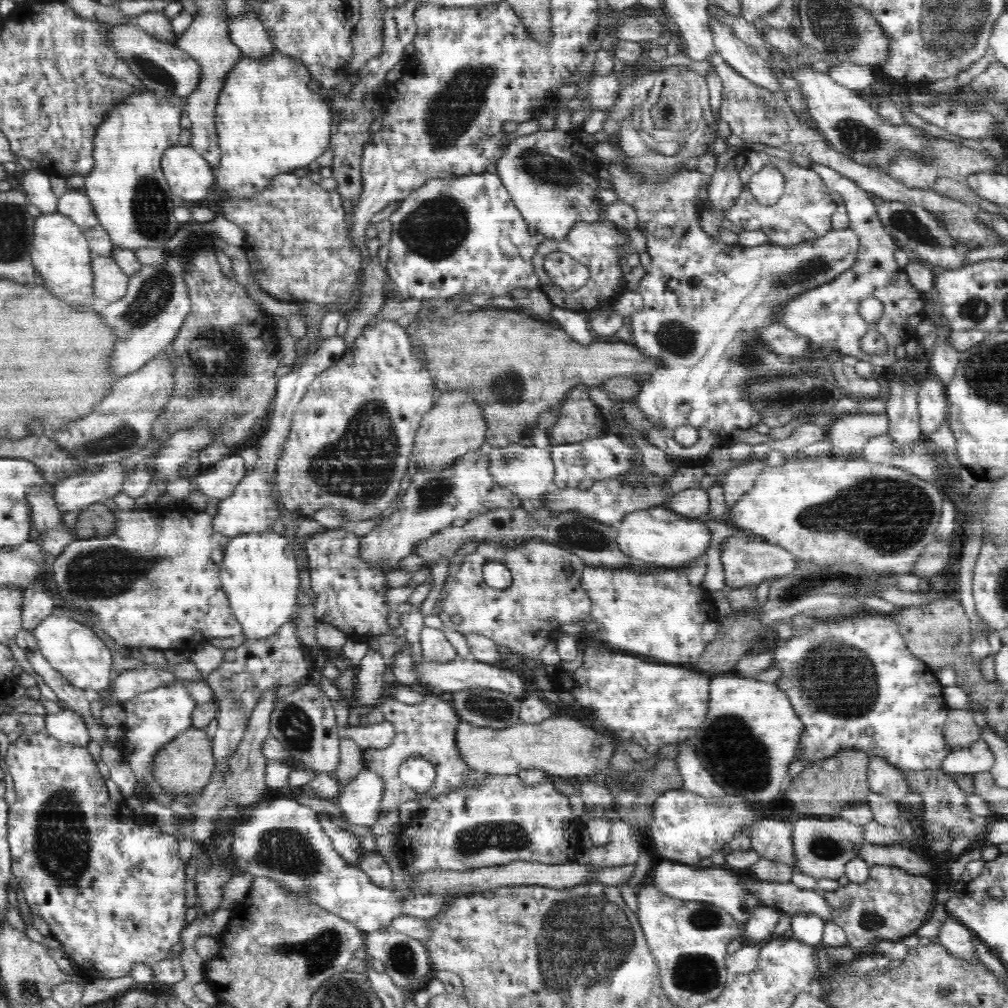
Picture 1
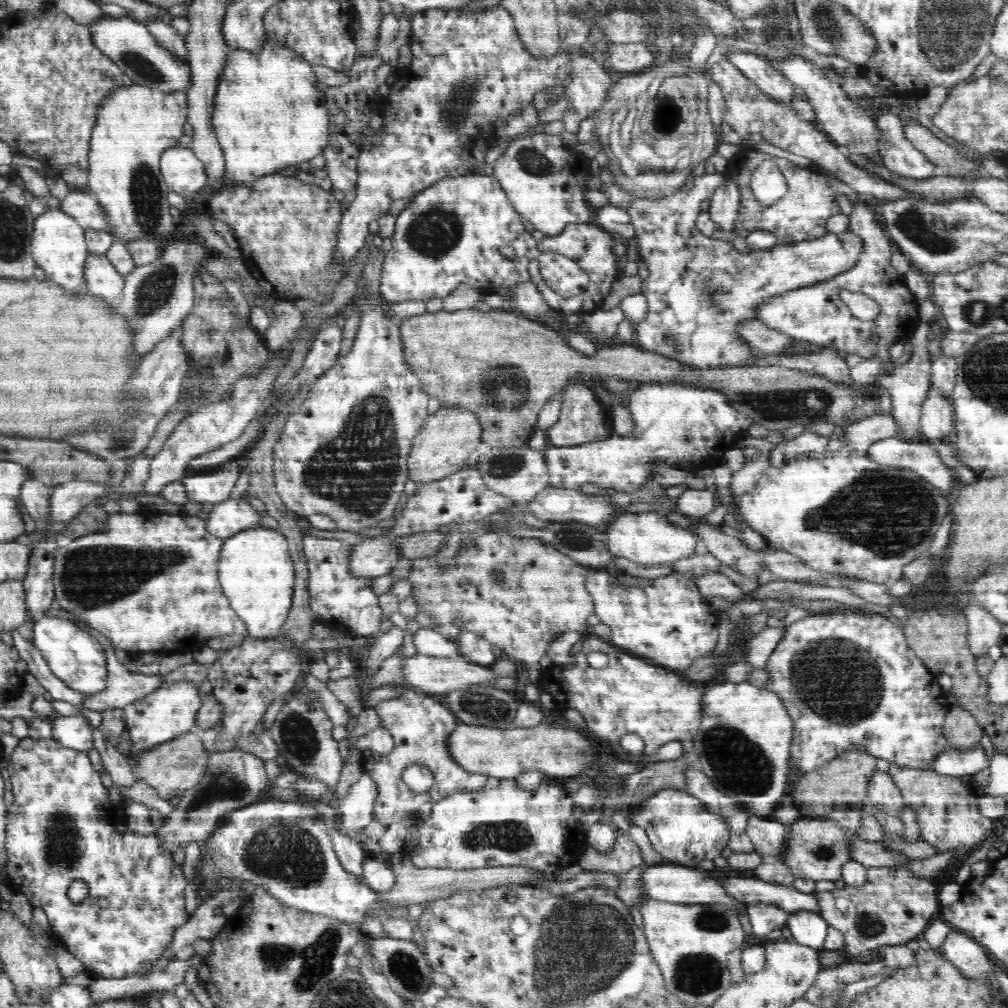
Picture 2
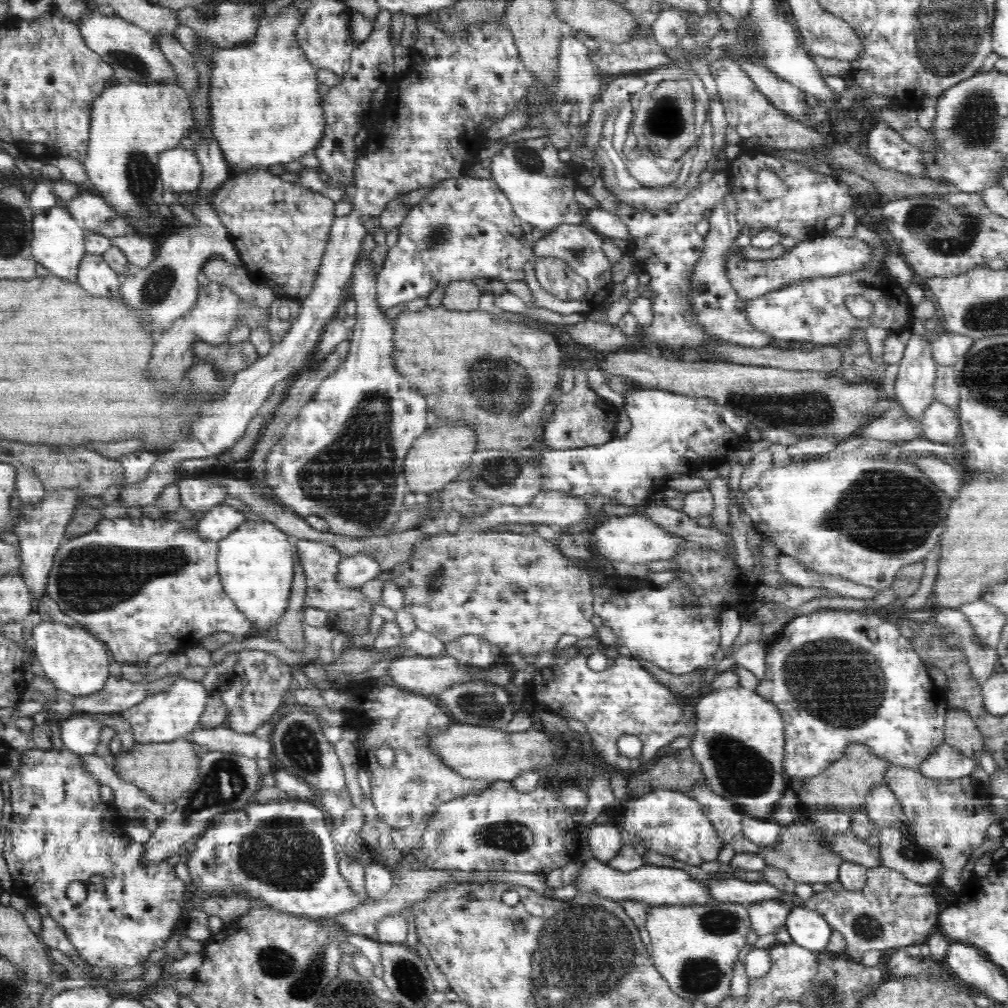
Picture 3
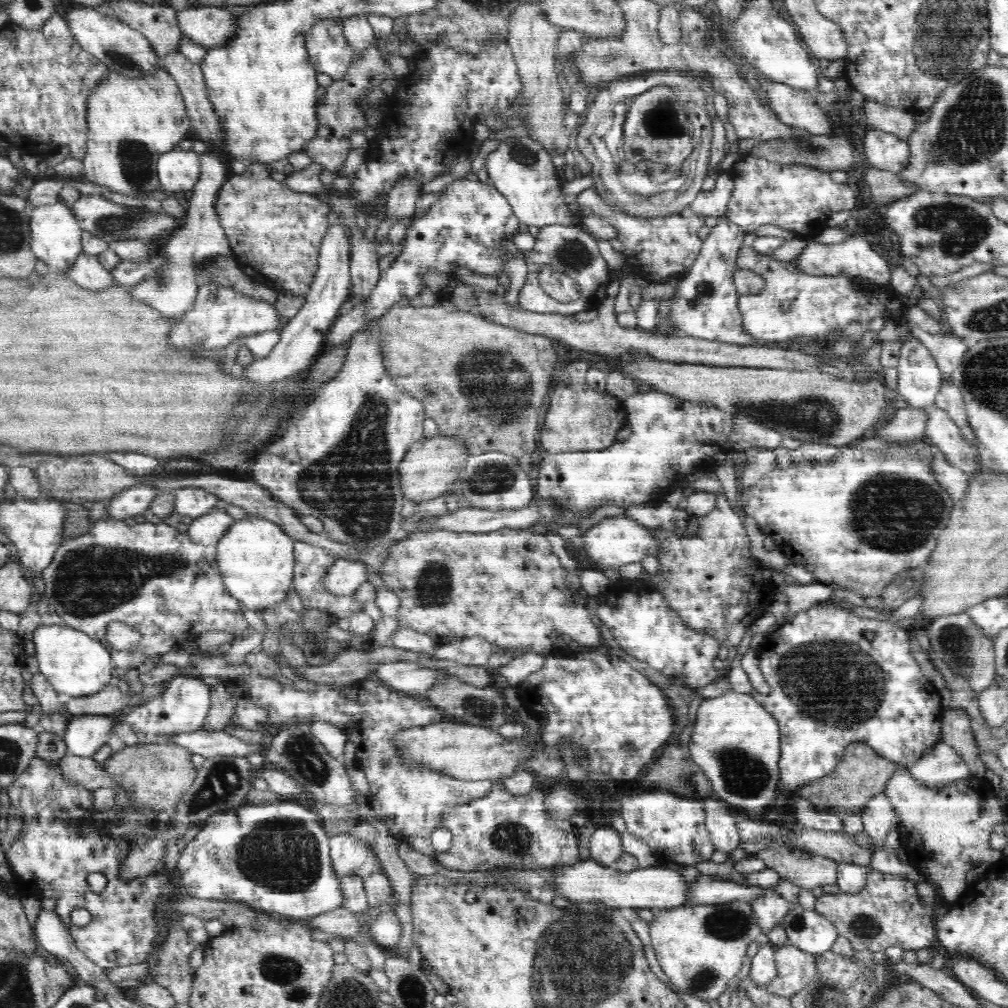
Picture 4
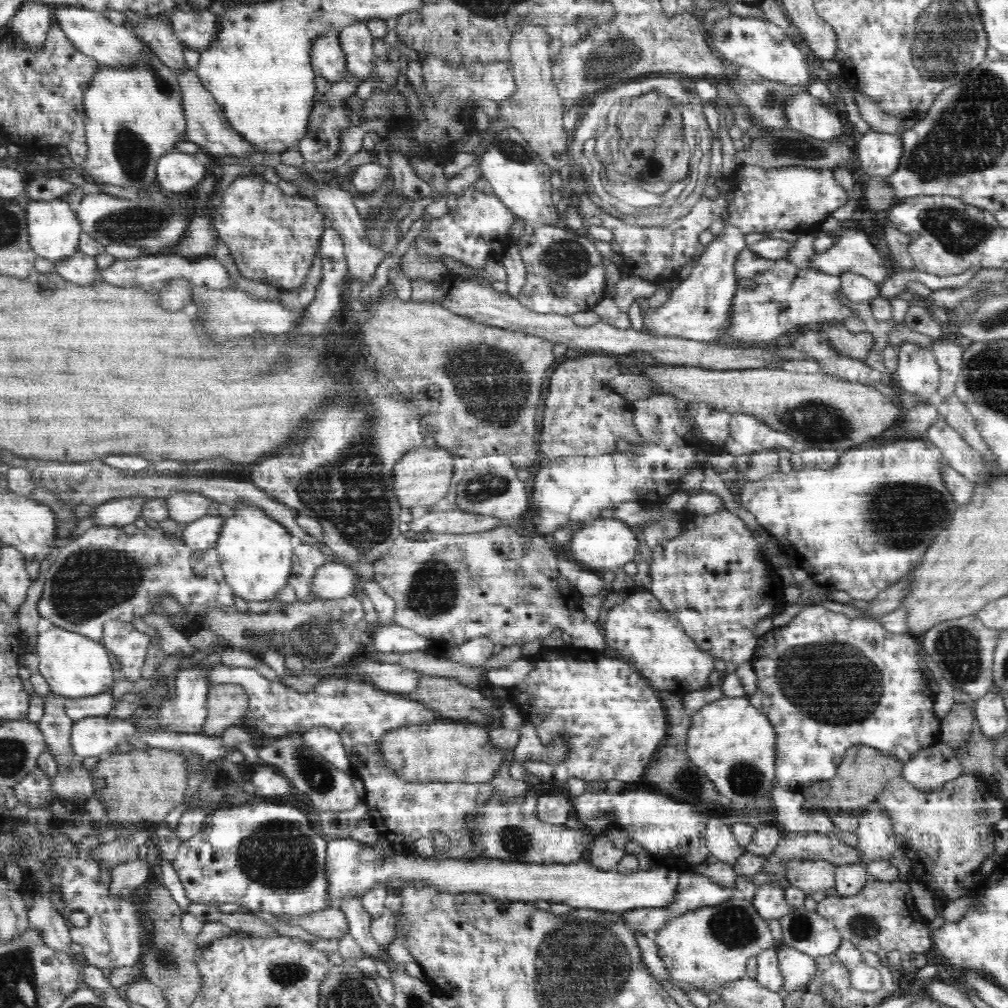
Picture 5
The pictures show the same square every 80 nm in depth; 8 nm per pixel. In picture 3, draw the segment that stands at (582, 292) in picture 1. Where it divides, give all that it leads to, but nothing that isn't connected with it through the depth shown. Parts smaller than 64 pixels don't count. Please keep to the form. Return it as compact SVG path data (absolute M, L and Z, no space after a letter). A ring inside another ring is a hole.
M561 224L551 231L545 232L544 236L537 241L534 241L533 253L536 257L543 258L542 256L551 256L552 258L560 259L578 274L578 276L584 278L587 283L587 292L583 298L578 301L564 301L556 299L553 294L550 294L547 290L542 288L542 285L536 279L535 265L532 261L524 264L525 283L528 285L529 291L533 294L533 307L534 308L548 308L552 312L558 312L558 314L570 315L574 312L580 314L586 314L591 312L599 313L600 308L603 306L603 302L612 292L614 283L612 281L612 263L604 255L602 251L602 243L606 238L603 235L598 234L596 231L590 229L587 224Z

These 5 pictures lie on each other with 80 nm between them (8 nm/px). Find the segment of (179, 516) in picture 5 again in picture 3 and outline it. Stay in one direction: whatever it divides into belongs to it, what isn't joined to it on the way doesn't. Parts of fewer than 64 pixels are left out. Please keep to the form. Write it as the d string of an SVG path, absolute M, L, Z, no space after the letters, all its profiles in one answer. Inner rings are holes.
M180 478L177 482L182 508L194 512L208 512L220 505L227 494L223 484L206 478Z

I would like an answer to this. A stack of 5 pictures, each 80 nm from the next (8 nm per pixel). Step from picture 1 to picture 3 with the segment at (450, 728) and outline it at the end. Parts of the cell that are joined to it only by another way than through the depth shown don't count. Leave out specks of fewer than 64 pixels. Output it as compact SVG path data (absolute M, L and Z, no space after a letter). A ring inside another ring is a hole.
M364 681L360 686L352 685L346 692L334 690L299 689L294 684L282 697L279 715L290 708L308 708L319 712L322 708L337 710L348 723L344 727L367 728L358 735L362 739L359 750L359 767L369 775L372 783L371 799L381 818L393 829L422 824L424 830L432 820L434 810L454 798L480 794L488 788L489 782L480 778L464 778L448 768L438 755L430 749L427 734L443 731L456 720L431 696L412 693L398 686L377 686ZM381 745L388 745L394 751L395 760L389 766L382 766L377 760Z

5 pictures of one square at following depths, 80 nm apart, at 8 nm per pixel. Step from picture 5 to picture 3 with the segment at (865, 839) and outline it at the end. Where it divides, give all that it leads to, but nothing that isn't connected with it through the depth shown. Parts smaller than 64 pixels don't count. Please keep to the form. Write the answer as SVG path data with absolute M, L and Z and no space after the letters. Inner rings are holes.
M882 782L874 786L866 795L865 813L875 828L902 827L906 825L906 815L896 795Z

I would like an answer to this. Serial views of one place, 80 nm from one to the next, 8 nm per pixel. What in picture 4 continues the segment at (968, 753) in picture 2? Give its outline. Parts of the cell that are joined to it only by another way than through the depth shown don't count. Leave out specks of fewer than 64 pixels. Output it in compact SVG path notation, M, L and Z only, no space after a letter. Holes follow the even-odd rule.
M938 743L918 762L906 768L920 784L928 788L943 786L951 780L958 780L971 774L968 764L945 743Z

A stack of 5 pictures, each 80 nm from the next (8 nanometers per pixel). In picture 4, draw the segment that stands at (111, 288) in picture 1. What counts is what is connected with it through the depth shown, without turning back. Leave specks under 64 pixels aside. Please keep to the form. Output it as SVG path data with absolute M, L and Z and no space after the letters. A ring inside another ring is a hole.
M82 253L64 275L78 286L91 291L101 291L116 285L112 272L102 266L97 255Z

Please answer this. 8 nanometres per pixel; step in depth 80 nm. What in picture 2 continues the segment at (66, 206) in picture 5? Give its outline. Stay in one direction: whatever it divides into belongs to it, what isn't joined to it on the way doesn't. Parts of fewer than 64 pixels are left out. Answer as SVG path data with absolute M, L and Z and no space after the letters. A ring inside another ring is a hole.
M49 209L44 214L35 217L31 255L34 257L37 267L46 273L48 281L54 281L66 291L72 291L72 293L78 293L78 295L88 293L84 268L86 268L86 260L88 260L90 254L85 229L76 222L74 217L60 209Z

